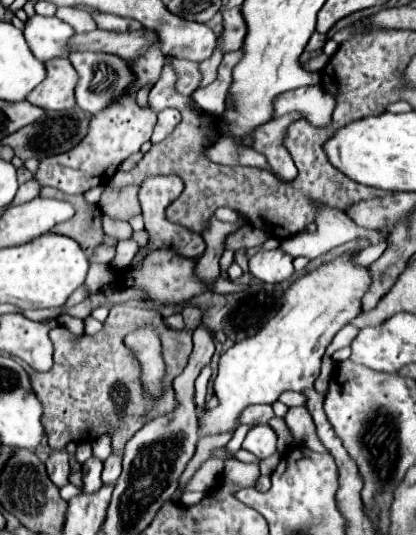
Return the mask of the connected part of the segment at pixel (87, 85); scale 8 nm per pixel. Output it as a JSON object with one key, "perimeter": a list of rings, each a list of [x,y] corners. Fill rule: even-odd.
{"perimeter":[[[74,52],[74,54],[70,54],[70,62],[80,76],[80,80],[74,88],[76,104],[90,114],[104,110],[114,98],[118,98],[134,82],[134,76],[128,70],[128,62],[118,56],[110,56],[110,54],[102,54],[102,52]]]}

